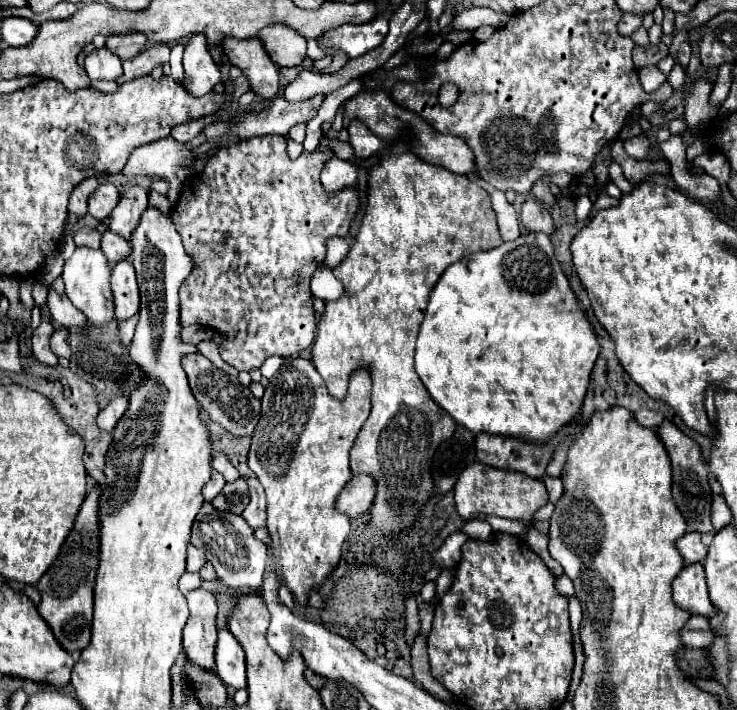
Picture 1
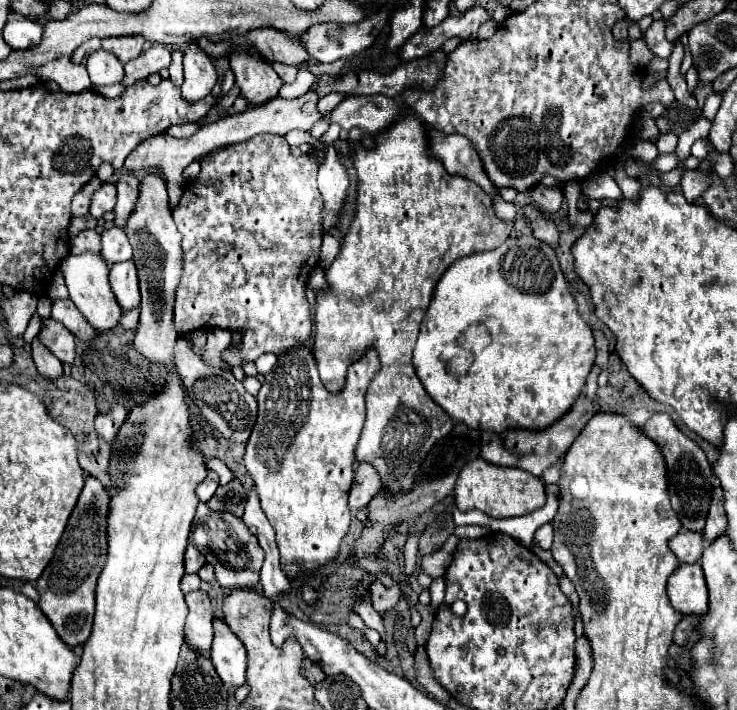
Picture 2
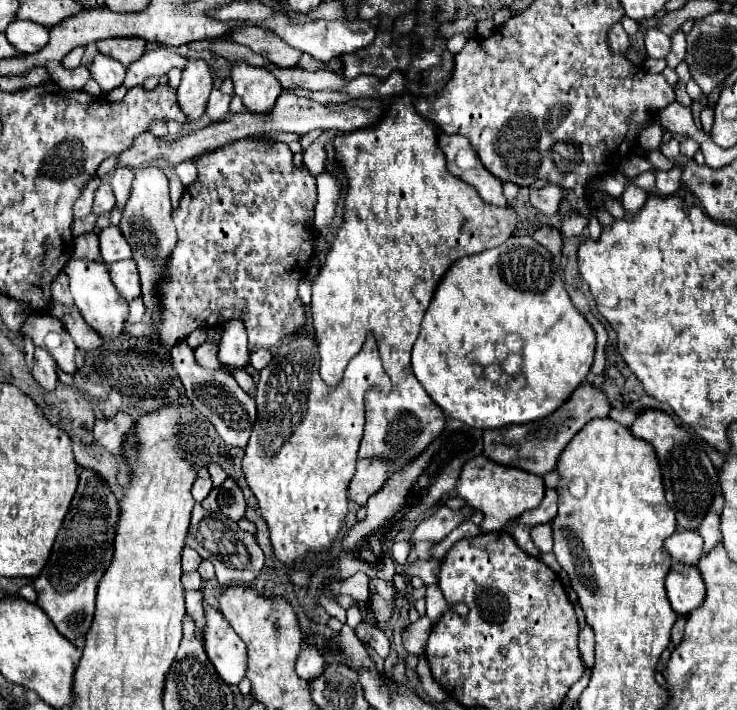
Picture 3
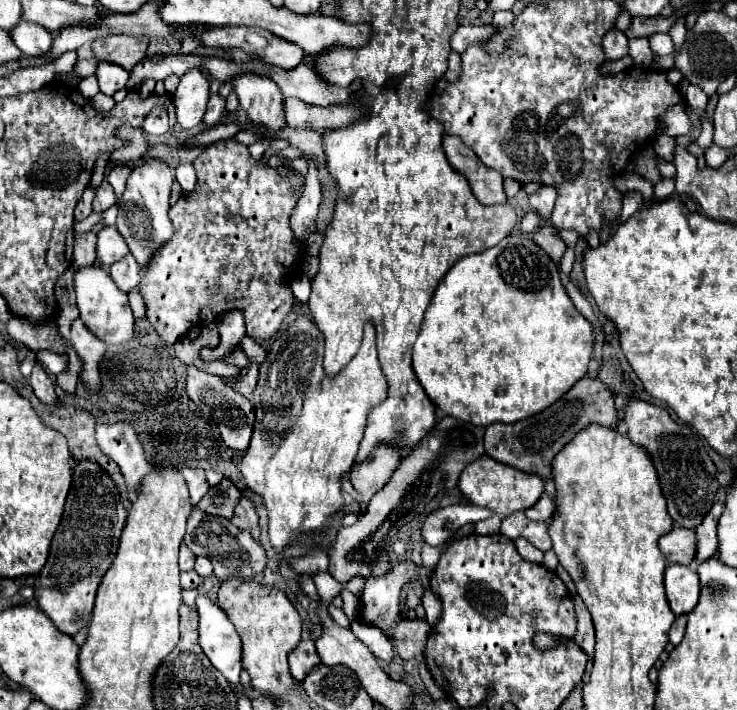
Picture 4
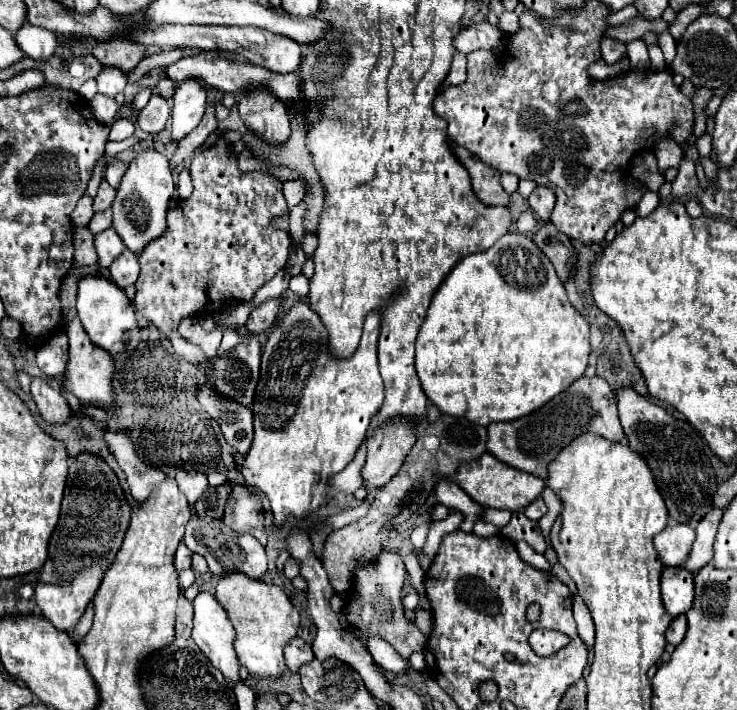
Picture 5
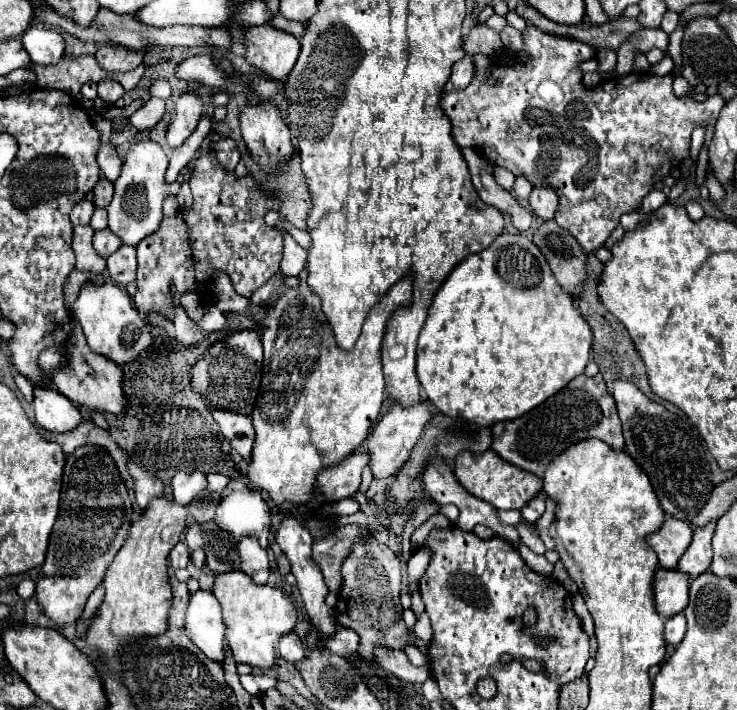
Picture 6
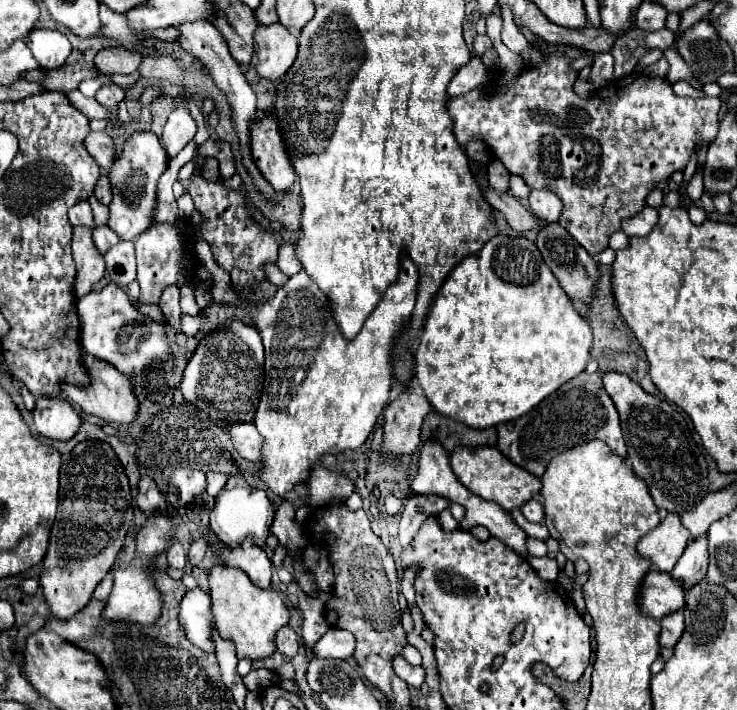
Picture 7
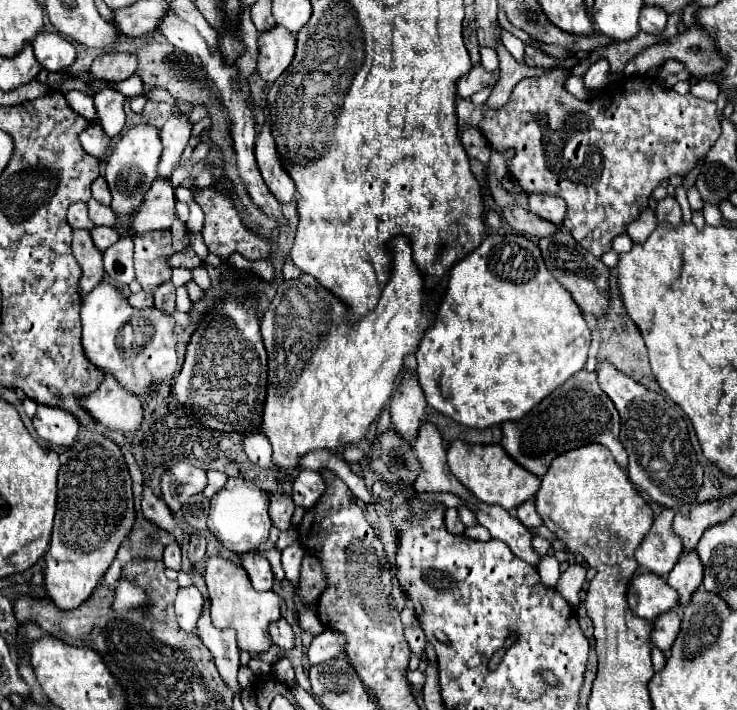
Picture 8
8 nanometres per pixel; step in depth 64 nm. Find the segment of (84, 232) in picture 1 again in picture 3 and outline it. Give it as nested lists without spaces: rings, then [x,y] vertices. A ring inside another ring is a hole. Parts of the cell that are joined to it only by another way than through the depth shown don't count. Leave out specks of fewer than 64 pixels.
[[[86,232],[78,238],[74,238],[72,244],[72,256],[74,258],[88,258],[88,260],[100,260],[100,242],[96,232]]]

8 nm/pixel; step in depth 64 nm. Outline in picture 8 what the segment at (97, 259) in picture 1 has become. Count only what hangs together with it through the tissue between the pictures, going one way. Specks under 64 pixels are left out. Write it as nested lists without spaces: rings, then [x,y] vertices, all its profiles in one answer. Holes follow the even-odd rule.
[[[100,282],[88,296],[82,298],[82,346],[88,360],[100,370],[108,370],[140,398],[150,396],[150,384],[158,384],[176,372],[174,318],[154,310],[132,308],[126,296],[112,284]]]

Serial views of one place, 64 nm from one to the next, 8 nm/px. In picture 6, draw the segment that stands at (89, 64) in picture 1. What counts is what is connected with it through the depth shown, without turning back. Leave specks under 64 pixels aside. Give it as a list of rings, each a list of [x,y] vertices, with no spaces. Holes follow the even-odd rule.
[[[106,78],[106,80],[100,80],[98,82],[98,96],[108,102],[108,104],[114,104],[116,100],[120,100],[124,96],[124,88],[120,86],[120,82],[112,80],[112,78]]]

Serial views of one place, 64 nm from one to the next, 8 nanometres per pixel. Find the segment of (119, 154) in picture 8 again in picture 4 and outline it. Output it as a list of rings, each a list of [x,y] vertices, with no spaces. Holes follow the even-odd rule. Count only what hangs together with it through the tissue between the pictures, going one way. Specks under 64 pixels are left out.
[[[146,160],[136,166],[128,178],[124,196],[118,200],[118,222],[116,228],[124,236],[132,256],[140,264],[140,270],[146,272],[152,256],[174,236],[174,226],[168,218],[170,210],[170,186],[174,180],[174,168],[164,160]]]

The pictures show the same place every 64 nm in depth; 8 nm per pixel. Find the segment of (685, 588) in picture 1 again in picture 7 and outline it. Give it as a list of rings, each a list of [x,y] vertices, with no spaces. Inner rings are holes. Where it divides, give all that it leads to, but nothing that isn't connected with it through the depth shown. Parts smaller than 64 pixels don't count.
[[[650,570],[640,590],[640,608],[646,616],[662,620],[684,608],[684,584],[666,572]]]

